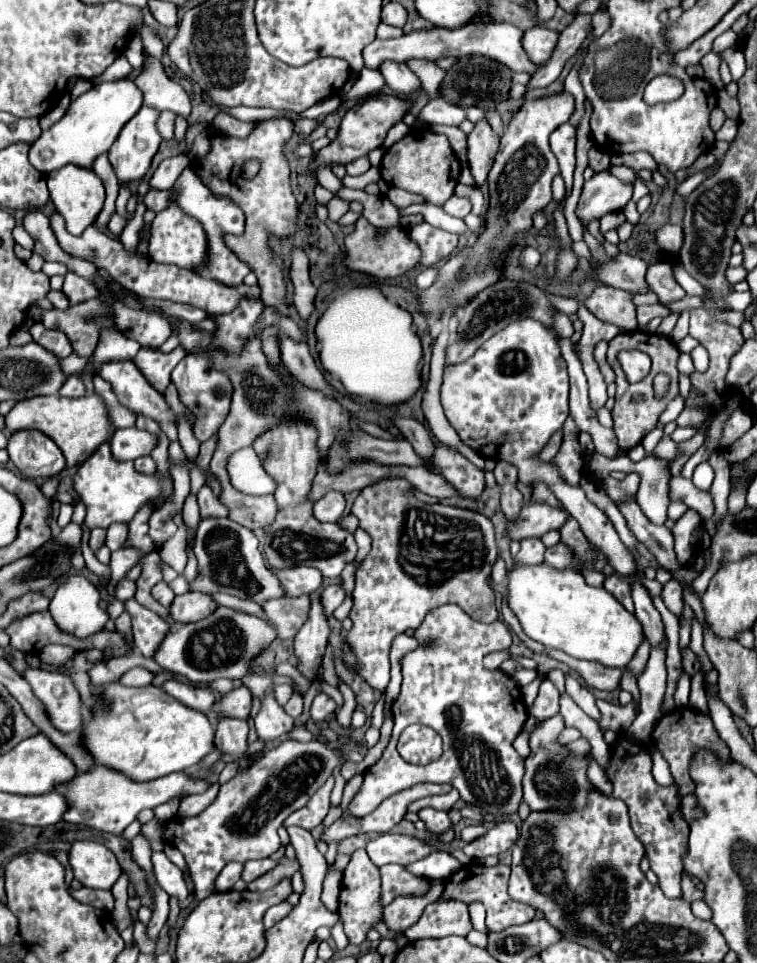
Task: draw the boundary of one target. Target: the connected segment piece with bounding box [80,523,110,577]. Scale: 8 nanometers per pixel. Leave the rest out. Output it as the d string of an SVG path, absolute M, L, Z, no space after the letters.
M83 523L81 525L83 530L81 547L80 551L82 551L82 555L84 555L84 559L86 559L86 567L94 573L94 575L110 575L110 569L108 569L108 565L104 565L104 563L100 563L98 559L96 559L96 555L94 555L94 551L90 549L89 546L89 537L91 530Z

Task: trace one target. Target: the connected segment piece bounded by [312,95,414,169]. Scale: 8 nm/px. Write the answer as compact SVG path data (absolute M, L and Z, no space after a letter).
M374 95L372 99L362 99L358 101L352 109L348 109L342 125L340 125L340 133L338 139L332 141L328 147L324 147L322 151L316 153L316 159L312 163L312 169L316 169L318 165L332 165L332 163L350 163L362 155L368 155L372 149L382 145L382 139L386 137L388 129L392 125L396 125L398 121L404 119L404 115L412 109L414 101L408 99L400 99L400 97L390 97L390 95Z

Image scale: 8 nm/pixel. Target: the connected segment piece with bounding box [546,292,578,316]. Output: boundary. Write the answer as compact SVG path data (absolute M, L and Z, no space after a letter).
M546 292L546 295L550 297L552 304L558 311L564 313L568 316L577 314L578 310L578 301L576 299L564 296L553 295L549 292Z

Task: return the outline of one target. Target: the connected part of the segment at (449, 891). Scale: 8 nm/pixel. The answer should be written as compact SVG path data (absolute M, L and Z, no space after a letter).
M472 863L472 865L464 865L458 871L454 871L446 883L444 883L444 893L440 895L442 901L462 901L466 905L480 901L486 907L486 927L490 931L502 931L510 925L522 925L534 919L536 909L524 903L514 901L508 895L508 877L510 877L510 867L508 865L494 865L494 867L486 867L482 863Z

